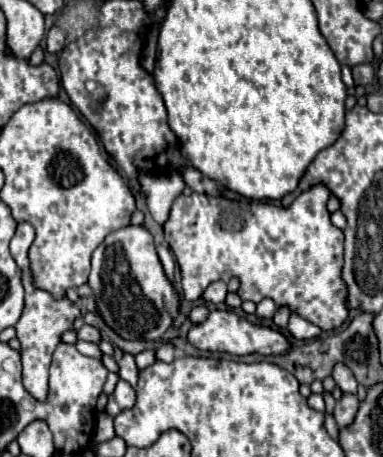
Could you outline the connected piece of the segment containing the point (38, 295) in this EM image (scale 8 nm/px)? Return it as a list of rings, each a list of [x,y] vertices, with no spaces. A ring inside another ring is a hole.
[[[16,260],[16,264],[22,270],[22,280],[26,288],[26,306],[24,312],[16,324],[16,336],[20,340],[20,354],[22,354],[22,383],[28,393],[36,400],[44,401],[47,398],[49,386],[49,367],[52,360],[54,348],[60,344],[60,334],[72,328],[72,320],[80,316],[80,310],[74,302],[70,302],[66,296],[56,300],[50,292],[44,292],[34,286],[32,280],[32,270],[30,270],[30,260]]]

